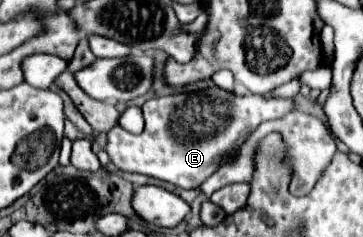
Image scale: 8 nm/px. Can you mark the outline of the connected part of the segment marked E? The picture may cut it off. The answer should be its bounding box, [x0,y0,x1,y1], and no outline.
[106,87,294,189]

